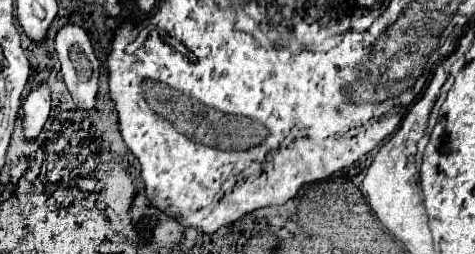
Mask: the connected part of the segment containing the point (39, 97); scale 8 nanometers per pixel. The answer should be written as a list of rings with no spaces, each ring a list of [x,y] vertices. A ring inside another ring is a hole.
[[[40,85],[36,91],[30,91],[22,103],[24,139],[34,141],[40,135],[48,117],[50,117],[50,87]]]

